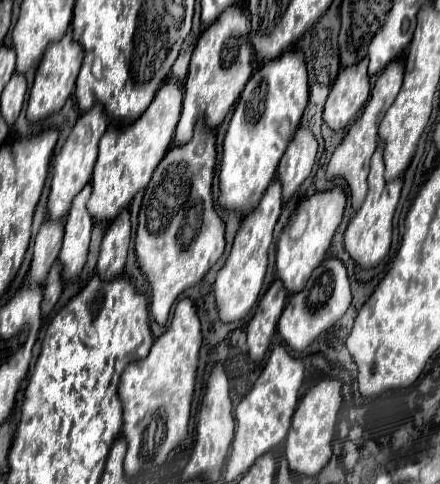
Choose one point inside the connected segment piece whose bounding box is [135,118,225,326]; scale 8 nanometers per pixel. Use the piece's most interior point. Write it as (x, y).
(179, 237)

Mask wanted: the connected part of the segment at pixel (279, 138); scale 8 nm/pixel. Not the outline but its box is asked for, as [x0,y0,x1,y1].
[219,50,309,214]

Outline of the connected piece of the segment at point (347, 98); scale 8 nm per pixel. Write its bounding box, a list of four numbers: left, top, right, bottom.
[323,62,369,130]

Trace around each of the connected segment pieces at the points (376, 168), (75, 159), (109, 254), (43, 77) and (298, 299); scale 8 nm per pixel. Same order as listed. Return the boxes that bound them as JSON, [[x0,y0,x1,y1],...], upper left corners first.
[[345,142,403,268],[49,106,107,218],[97,210,131,278],[27,30,83,122],[277,258,351,352]]

